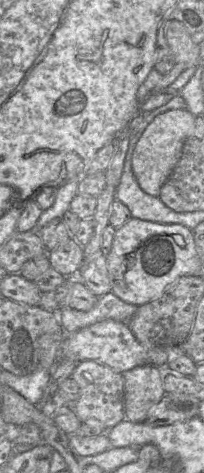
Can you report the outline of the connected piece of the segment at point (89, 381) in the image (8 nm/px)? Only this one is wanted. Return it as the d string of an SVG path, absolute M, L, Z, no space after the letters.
M85 360L76 364L71 378L79 387L79 398L72 410L85 424L101 424L109 430L125 419L124 416L124 380L123 375L101 363Z

